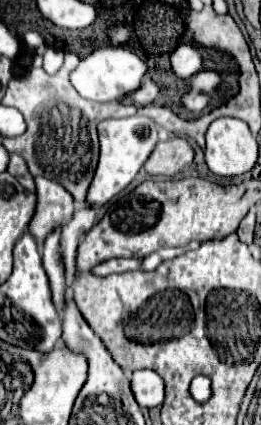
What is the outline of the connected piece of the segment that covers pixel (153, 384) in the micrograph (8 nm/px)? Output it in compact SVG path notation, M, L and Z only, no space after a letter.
M137 370L131 376L131 390L141 408L155 408L163 404L165 396L165 382L161 382L161 376L155 370Z

